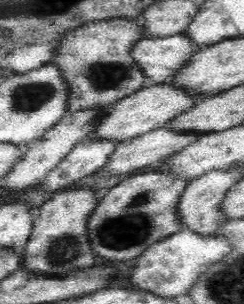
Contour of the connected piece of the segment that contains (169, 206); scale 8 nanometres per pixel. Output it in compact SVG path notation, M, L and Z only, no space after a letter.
M153 167L153 171L126 178L107 189L86 221L91 251L103 260L126 261L134 259L149 245L178 233L183 225L178 218L177 205L188 183L190 179Z

